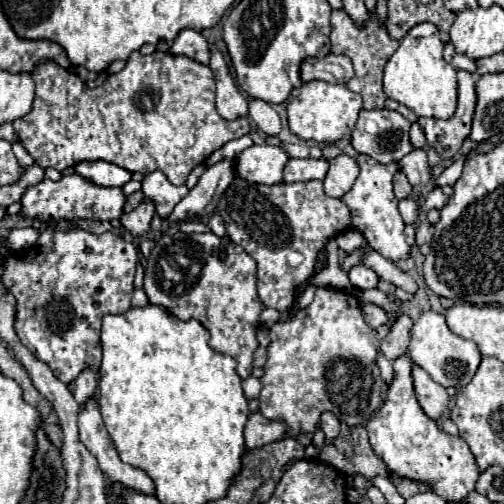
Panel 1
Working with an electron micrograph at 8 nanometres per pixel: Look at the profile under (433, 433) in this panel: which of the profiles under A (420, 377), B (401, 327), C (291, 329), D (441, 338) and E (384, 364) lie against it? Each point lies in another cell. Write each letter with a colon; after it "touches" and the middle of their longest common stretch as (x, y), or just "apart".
A: touches (417, 398)
B: touches (400, 355)
C: touches (375, 412)
D: touches (410, 357)
E: touches (393, 373)

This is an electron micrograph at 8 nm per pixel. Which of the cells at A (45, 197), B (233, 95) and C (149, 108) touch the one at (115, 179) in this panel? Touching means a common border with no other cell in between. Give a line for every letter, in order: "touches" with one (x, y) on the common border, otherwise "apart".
A: touches (96, 183)
B: apart
C: touches (104, 161)

